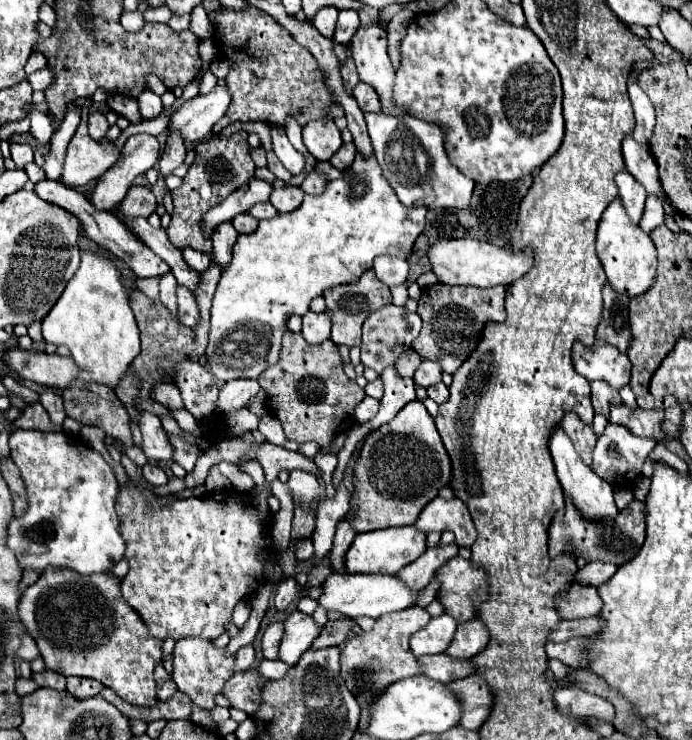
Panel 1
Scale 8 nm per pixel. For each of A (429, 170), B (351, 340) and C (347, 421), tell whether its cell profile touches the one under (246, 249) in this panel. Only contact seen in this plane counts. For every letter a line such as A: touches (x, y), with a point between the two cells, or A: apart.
A: touches (394, 189)
B: touches (346, 283)
C: touches (271, 364)

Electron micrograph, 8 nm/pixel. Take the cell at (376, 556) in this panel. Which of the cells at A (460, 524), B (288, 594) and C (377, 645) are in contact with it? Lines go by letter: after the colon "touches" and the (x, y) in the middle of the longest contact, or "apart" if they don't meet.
A: touches (419, 529)
B: apart
C: apart

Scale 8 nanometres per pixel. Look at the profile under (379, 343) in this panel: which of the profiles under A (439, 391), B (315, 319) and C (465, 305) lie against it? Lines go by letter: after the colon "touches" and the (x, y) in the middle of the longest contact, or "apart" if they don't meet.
A: apart
B: apart
C: touches (420, 329)

